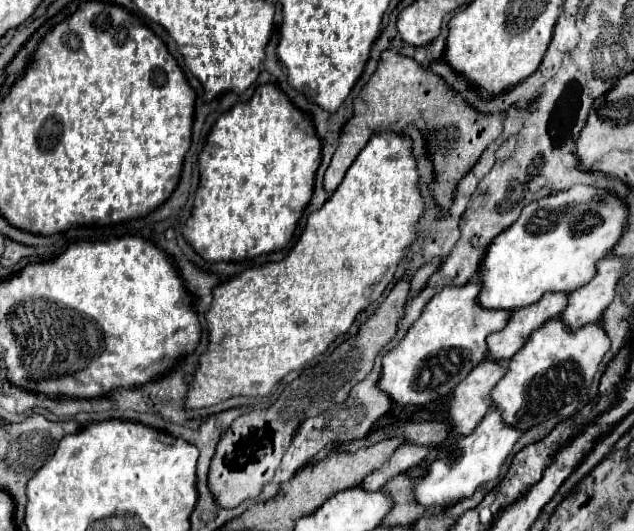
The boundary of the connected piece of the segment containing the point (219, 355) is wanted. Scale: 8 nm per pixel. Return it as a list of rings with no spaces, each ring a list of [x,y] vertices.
[[[393,129],[379,131],[357,155],[337,191],[329,195],[321,209],[309,215],[307,227],[283,261],[269,261],[247,269],[213,289],[213,305],[207,313],[209,349],[201,355],[199,369],[189,383],[185,407],[211,407],[235,395],[263,397],[289,371],[297,371],[313,357],[325,353],[339,335],[349,331],[359,313],[383,297],[399,263],[417,239],[417,225],[423,211],[425,199],[421,195],[411,137]]]

